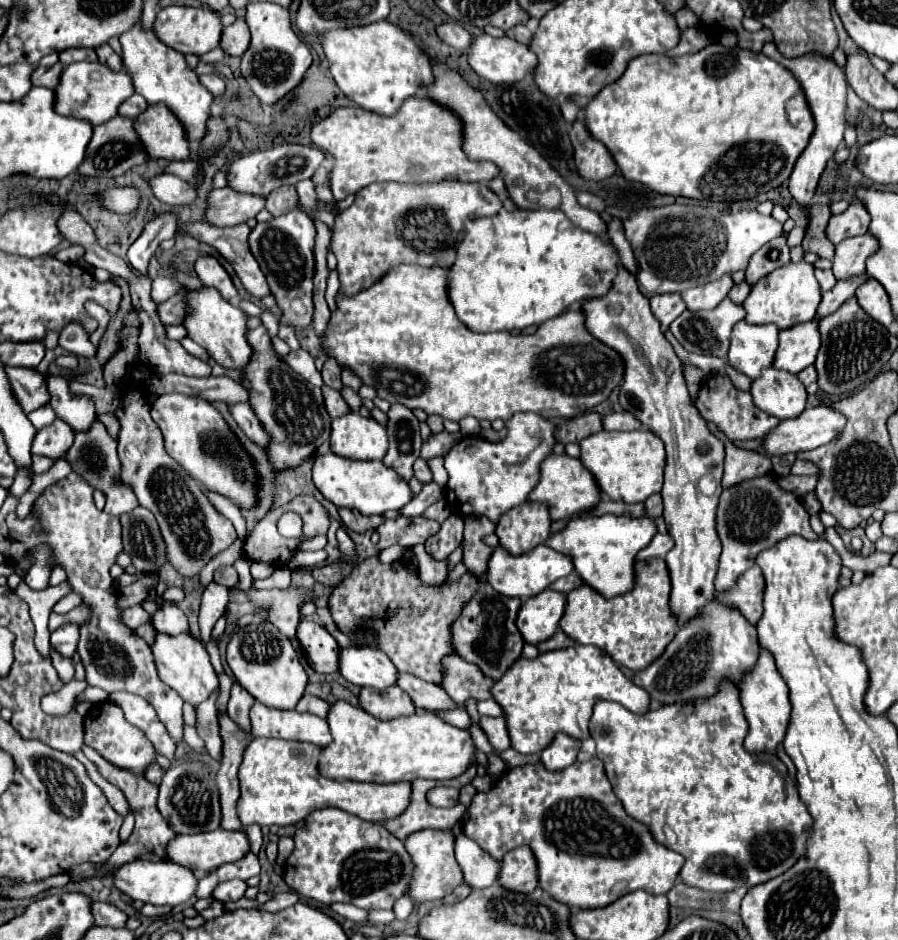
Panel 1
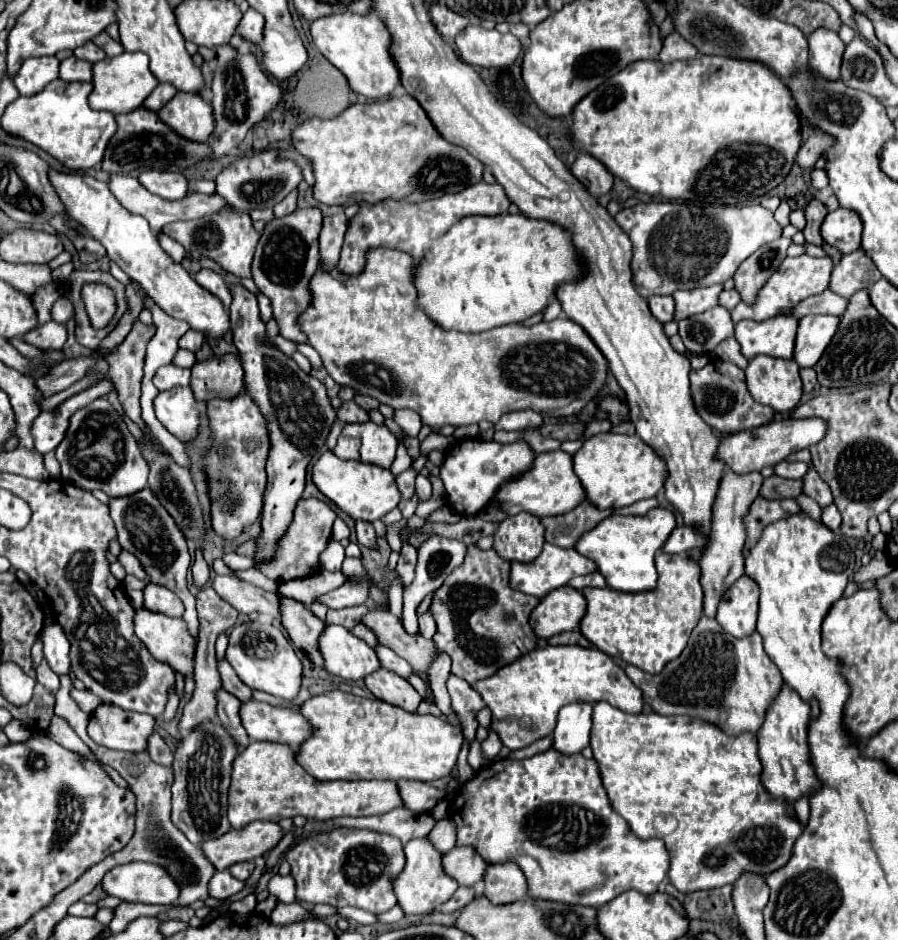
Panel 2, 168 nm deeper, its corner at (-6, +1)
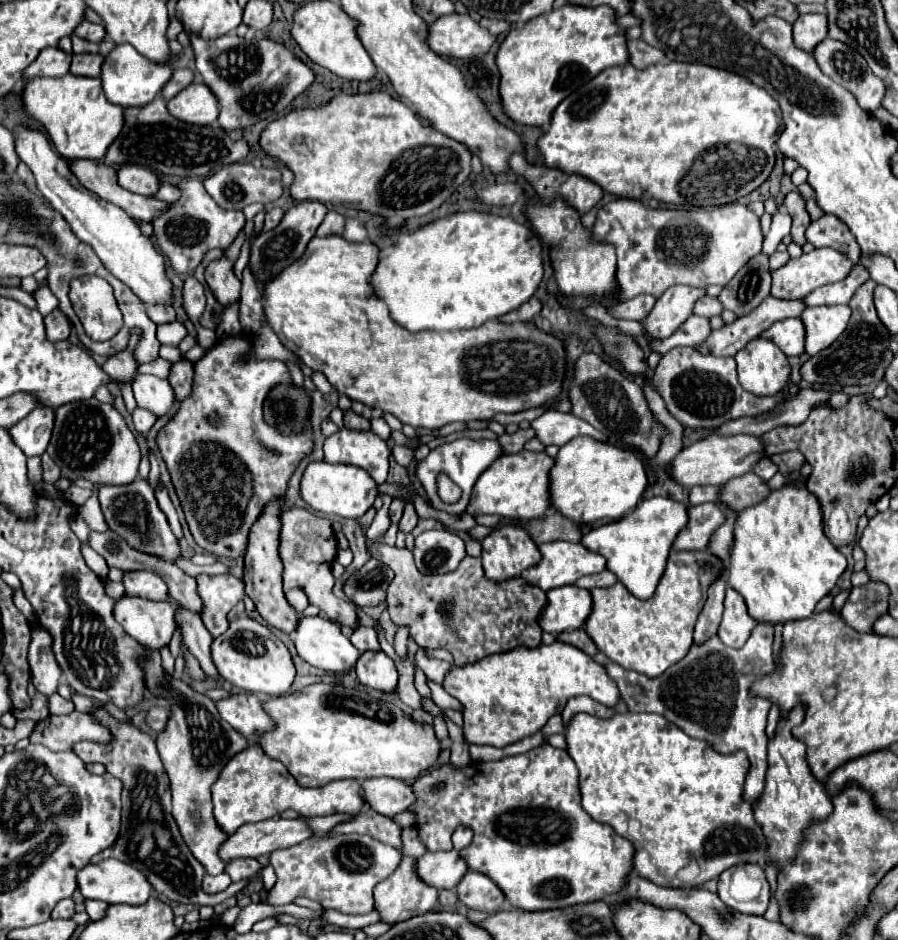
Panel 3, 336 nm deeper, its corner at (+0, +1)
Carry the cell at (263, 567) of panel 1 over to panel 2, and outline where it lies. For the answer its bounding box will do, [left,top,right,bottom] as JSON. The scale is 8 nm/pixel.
[223,553,253,569]

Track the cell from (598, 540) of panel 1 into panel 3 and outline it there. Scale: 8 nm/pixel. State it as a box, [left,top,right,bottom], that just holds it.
[581,497,687,599]

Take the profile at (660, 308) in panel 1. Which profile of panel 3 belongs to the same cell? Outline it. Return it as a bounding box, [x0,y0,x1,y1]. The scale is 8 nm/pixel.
[609,295,655,321]

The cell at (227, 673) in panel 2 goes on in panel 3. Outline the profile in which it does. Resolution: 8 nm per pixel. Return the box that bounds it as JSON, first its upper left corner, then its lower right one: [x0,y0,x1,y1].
[175,609,221,681]

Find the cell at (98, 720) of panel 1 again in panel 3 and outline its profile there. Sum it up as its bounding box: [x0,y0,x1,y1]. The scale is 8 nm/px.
[29,711,113,751]

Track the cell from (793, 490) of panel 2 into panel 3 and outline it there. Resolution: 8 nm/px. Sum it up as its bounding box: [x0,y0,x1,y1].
[721,473,771,511]

